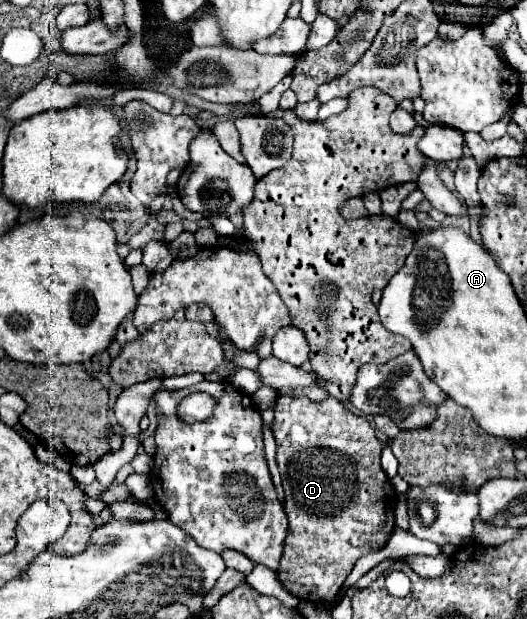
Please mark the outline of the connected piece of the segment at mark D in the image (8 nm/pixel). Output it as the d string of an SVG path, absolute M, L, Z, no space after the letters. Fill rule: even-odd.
M283 395L281 401L275 403L273 435L285 489L283 507L289 519L289 531L279 563L279 581L291 595L303 601L333 601L357 559L379 551L395 529L397 493L381 467L381 443L365 417L355 415L345 403L339 403L333 397L315 403L307 397Z

